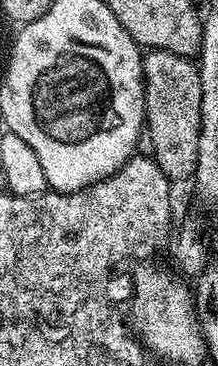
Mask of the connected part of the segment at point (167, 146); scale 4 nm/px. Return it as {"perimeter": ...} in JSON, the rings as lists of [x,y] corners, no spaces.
{"perimeter":[[[146,50],[142,59],[142,75],[146,77],[145,129],[152,136],[154,162],[171,183],[193,179],[200,148],[202,119],[202,81],[198,66],[176,52]]]}

